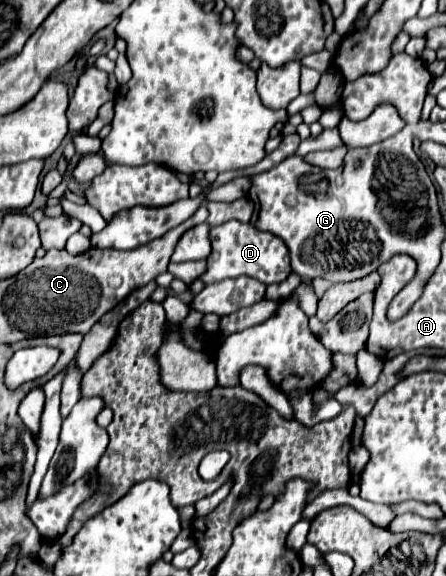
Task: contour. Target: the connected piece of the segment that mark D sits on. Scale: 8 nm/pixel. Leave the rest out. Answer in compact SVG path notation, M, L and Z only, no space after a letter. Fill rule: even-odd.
M227 221L225 225L211 227L211 245L213 251L207 257L207 269L199 277L205 285L239 275L249 275L263 281L265 285L271 285L271 283L281 283L291 273L287 245L279 237L273 237L273 233L253 229L251 223Z

